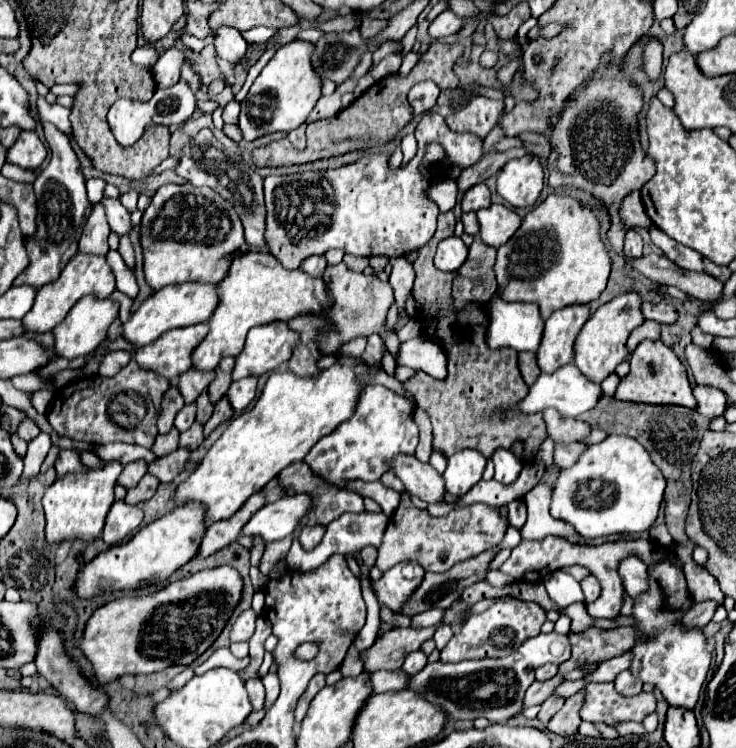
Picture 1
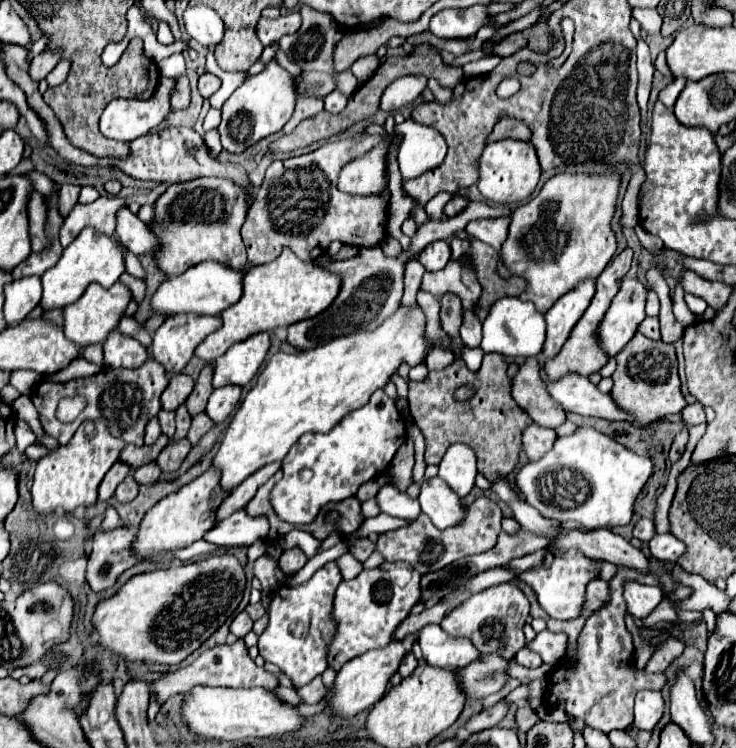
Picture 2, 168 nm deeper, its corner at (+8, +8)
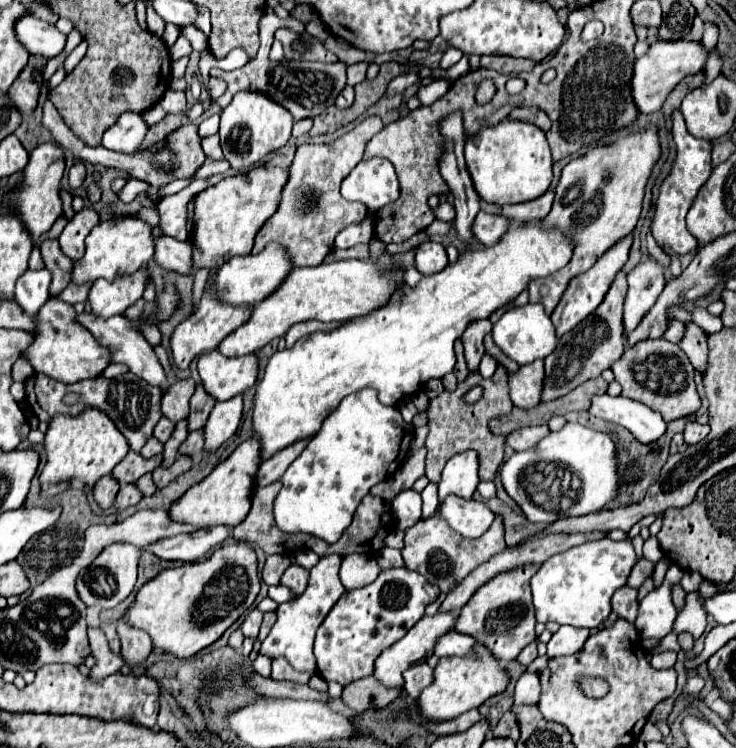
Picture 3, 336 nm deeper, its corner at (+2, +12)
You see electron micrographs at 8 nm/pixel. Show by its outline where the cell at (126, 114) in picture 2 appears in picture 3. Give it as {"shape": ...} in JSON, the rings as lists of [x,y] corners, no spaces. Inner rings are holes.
{"shape":[[[124,112],[120,114],[120,120],[104,132],[102,146],[116,150],[116,152],[136,152],[140,144],[144,142],[148,132],[148,124],[144,122],[142,112]]]}

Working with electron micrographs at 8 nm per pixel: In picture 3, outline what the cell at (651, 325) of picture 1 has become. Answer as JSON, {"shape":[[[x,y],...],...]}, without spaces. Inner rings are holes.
{"shape":[[[678,320],[668,322],[668,328],[664,330],[664,338],[666,338],[666,340],[678,342],[678,340],[682,338],[682,334],[684,334],[684,324],[682,324],[682,322],[678,322]]]}

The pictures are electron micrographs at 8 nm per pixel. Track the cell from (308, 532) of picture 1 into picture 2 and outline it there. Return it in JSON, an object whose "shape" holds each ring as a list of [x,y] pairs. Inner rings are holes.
{"shape":[[[292,548],[292,550],[286,550],[286,552],[280,556],[278,566],[280,566],[280,570],[282,570],[284,574],[296,574],[306,562],[308,562],[308,558],[304,556],[304,552],[298,550],[298,548]]]}

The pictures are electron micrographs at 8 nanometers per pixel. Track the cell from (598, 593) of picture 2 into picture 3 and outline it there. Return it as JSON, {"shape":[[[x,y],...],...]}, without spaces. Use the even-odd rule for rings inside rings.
{"shape":[[[624,586],[618,588],[612,596],[612,610],[620,616],[626,618],[628,622],[636,620],[636,610],[638,610],[638,590]]]}

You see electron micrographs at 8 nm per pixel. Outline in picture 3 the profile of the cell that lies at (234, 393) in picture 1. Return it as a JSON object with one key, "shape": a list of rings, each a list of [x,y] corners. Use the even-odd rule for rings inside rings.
{"shape":[[[234,396],[232,400],[226,402],[216,402],[204,426],[206,432],[204,448],[214,452],[222,442],[226,442],[236,432],[240,418],[242,418],[242,396]]]}

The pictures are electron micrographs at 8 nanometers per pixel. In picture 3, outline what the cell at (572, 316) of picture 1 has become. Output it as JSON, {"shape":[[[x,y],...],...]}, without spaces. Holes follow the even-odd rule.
{"shape":[[[632,236],[622,238],[616,246],[612,246],[608,252],[604,252],[588,272],[578,274],[576,278],[570,280],[570,284],[568,284],[568,288],[566,288],[560,304],[552,312],[552,322],[556,326],[556,336],[558,338],[564,336],[566,332],[570,332],[574,326],[578,326],[586,316],[590,316],[598,308],[598,304],[606,296],[606,292],[608,292],[608,288],[610,288],[610,284],[612,284],[612,280],[616,276],[616,270],[620,270],[624,266],[624,262],[628,260],[630,244],[632,244]]]}

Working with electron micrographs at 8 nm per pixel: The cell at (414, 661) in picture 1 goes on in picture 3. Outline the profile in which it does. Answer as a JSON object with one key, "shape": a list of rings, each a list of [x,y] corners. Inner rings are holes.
{"shape":[[[426,662],[414,664],[412,668],[408,668],[404,672],[404,690],[408,692],[408,696],[412,700],[418,698],[418,694],[422,692],[422,688],[426,688],[432,682],[432,668]]]}

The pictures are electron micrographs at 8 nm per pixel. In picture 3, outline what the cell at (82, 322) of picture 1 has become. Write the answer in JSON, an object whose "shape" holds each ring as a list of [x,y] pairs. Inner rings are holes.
{"shape":[[[140,268],[132,276],[116,278],[114,282],[108,282],[104,278],[96,280],[88,294],[92,314],[100,318],[124,314],[126,308],[130,308],[138,298],[142,298],[148,274],[148,268]]]}

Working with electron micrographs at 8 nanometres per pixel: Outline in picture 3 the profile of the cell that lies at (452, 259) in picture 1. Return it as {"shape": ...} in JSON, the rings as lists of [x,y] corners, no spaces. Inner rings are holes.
{"shape":[[[428,240],[418,246],[416,250],[416,264],[414,264],[424,276],[432,276],[448,266],[446,248],[434,240]]]}

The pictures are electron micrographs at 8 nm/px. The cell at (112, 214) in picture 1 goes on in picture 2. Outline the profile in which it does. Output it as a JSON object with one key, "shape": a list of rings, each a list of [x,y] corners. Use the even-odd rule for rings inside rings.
{"shape":[[[122,208],[118,212],[116,236],[136,256],[144,256],[144,254],[156,256],[156,252],[160,250],[158,236],[150,232],[150,228],[140,218],[136,218],[128,208]]]}

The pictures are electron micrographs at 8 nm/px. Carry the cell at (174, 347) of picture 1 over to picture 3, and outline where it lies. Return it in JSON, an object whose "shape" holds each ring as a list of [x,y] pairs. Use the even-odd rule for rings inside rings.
{"shape":[[[204,290],[198,310],[192,316],[188,316],[186,320],[182,320],[170,338],[170,354],[172,354],[174,366],[178,366],[180,370],[186,370],[196,356],[200,356],[206,350],[214,350],[230,332],[234,332],[238,326],[242,326],[250,318],[250,312],[252,312],[252,306],[220,304],[220,302],[216,302],[212,292]]]}

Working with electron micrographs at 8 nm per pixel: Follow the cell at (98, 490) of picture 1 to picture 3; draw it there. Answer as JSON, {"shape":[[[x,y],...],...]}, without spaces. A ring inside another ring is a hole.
{"shape":[[[86,408],[78,416],[58,414],[50,420],[46,440],[46,466],[40,472],[40,484],[58,484],[58,482],[84,482],[90,490],[94,484],[112,472],[112,468],[128,454],[128,442],[114,426],[114,422],[96,408]]]}

